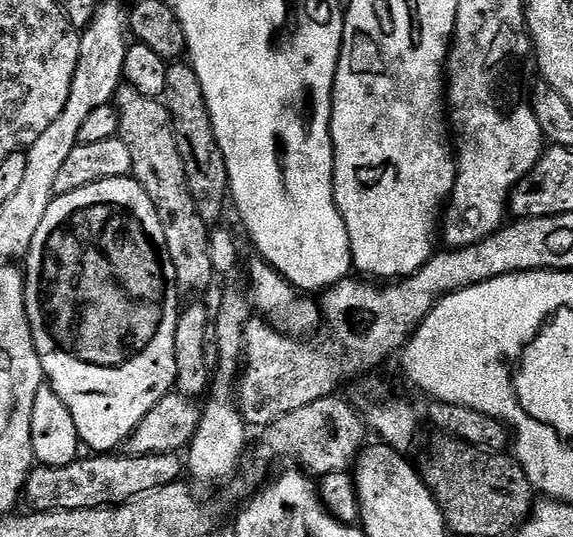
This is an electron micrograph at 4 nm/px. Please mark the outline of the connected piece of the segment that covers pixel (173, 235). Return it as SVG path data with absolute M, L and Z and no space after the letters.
M121 86L112 100L118 113L117 138L128 145L128 154L132 157L132 178L148 193L152 205L156 205L156 213L160 217L160 226L164 229L164 245L168 245L168 257L172 257L172 269L176 269L176 281L183 292L206 291L216 280L216 272L210 257L211 228L196 213L196 205L192 201L192 193L188 189L188 177L184 173L184 161L180 161L180 149L176 145L172 117L168 113L165 102L161 98L144 97L136 89Z

